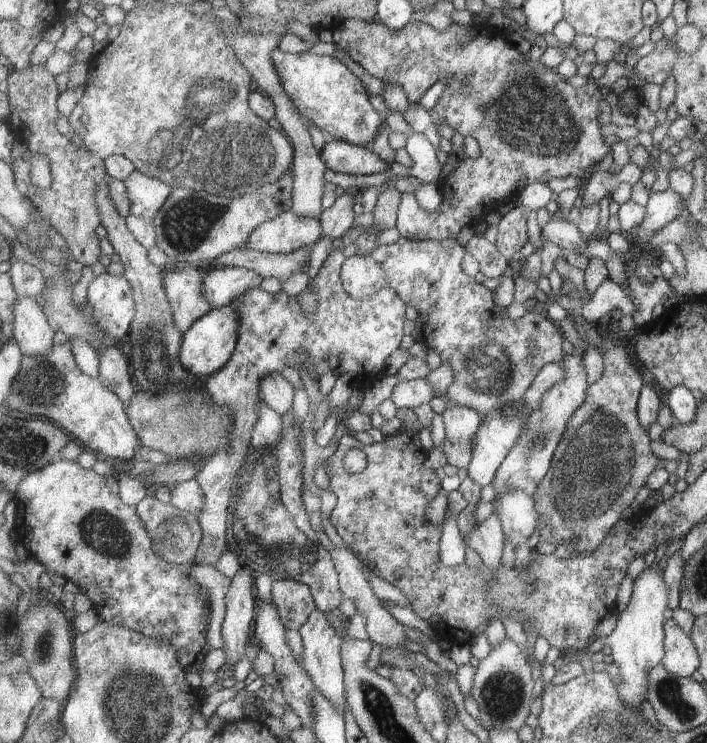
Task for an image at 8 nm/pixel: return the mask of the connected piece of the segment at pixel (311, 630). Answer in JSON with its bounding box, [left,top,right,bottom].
[299,609,346,713]

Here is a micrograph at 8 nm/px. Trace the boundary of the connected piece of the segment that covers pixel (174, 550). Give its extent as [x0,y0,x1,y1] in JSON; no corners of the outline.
[136,495,204,564]

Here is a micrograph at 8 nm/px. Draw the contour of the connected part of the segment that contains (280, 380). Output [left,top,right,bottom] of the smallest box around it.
[260,373,296,416]

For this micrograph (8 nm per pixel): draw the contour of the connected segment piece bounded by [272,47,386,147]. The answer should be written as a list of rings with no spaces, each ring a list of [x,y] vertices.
[[[278,47],[274,50],[272,59],[285,92],[299,112],[308,118],[309,124],[317,125],[335,139],[364,147],[373,142],[381,129],[385,129],[382,113],[375,110],[369,100],[370,92],[345,62],[336,57],[319,56],[313,52],[291,54]]]

